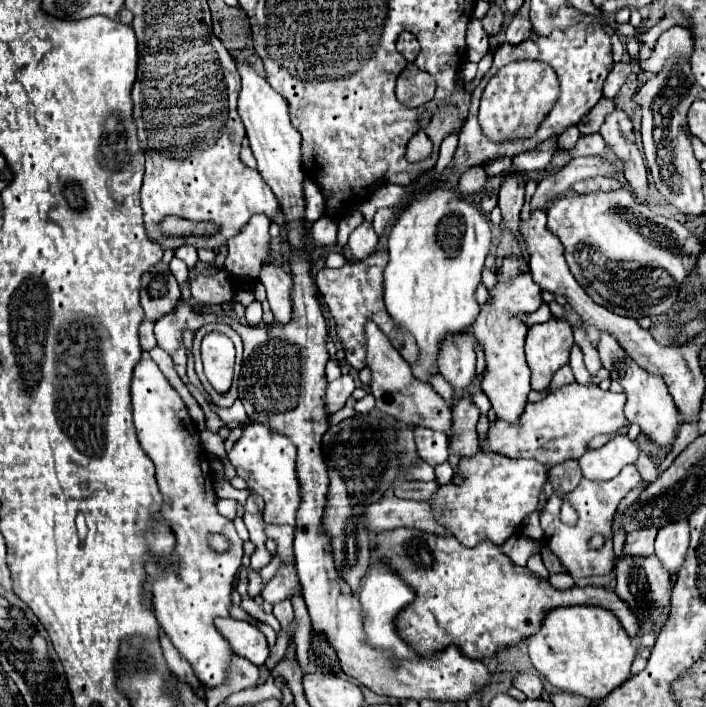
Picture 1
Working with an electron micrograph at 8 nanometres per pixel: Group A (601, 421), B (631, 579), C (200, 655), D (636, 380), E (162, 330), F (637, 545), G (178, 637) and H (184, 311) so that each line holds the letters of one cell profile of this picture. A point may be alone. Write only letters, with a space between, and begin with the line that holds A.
A
B
C G
D
E H
F

